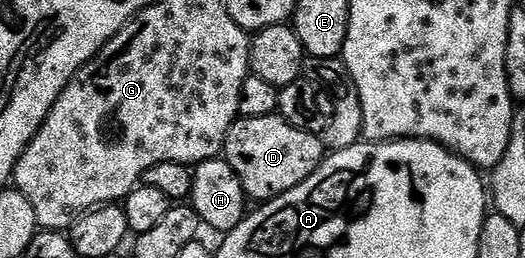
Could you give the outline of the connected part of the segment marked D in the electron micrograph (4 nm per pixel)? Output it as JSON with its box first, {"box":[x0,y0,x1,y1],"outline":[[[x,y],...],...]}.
{"box":[223,114,327,201],"outline":[[[280,114],[238,118],[225,138],[223,158],[235,169],[250,200],[268,201],[303,185],[327,157],[324,138],[291,125]]]}

